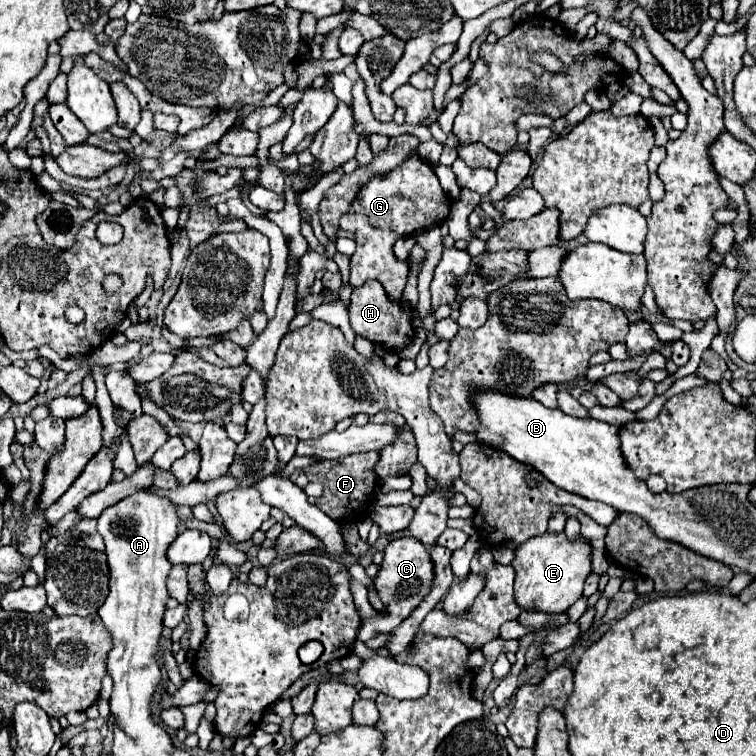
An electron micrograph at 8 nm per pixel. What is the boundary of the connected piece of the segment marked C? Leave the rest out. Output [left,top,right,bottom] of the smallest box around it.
[358,538,434,642]

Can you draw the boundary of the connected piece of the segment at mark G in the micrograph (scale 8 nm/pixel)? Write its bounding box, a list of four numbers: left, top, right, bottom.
[340,154,448,302]

